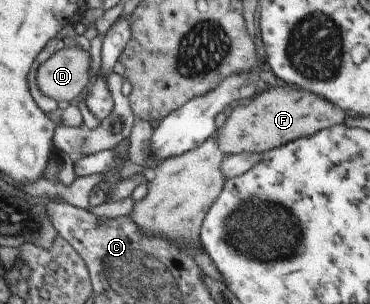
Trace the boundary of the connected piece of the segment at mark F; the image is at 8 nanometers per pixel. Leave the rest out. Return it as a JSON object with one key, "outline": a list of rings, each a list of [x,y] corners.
{"outline":[[[291,85],[267,86],[258,91],[250,103],[234,107],[228,113],[226,123],[214,134],[218,137],[220,151],[228,156],[240,153],[261,154],[295,139],[312,137],[334,125],[342,125],[348,117],[344,109],[336,107],[324,97],[318,97],[316,93],[294,89]]]}

